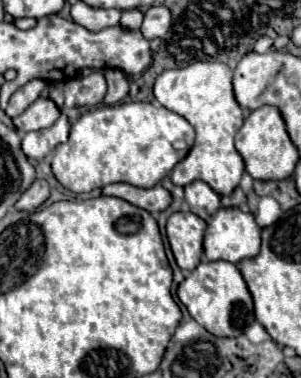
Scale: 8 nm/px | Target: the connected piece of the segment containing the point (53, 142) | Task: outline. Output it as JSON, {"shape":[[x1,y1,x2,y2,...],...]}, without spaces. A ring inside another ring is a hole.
{"shape":[[60,115,60,119,52,127,26,133,22,139,22,151,26,153,28,159,40,161,46,155,50,155,56,149,56,145,68,141,68,129,70,129,70,123,66,115]]}

